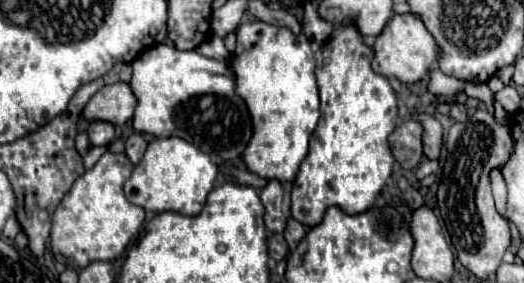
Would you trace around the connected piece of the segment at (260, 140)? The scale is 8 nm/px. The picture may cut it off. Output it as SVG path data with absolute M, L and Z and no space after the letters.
M264 21L242 23L236 29L238 43L230 59L230 67L236 75L236 93L244 99L252 119L252 141L242 153L242 161L250 173L262 179L278 179L282 185L292 183L302 159L308 153L308 139L316 129L320 117L320 97L314 77L314 53L306 35L294 35L290 29L268 25Z

